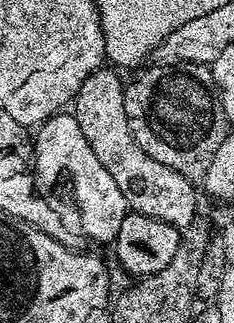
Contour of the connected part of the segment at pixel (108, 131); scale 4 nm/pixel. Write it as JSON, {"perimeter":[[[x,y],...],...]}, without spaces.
{"perimeter":[[[106,65],[92,72],[84,81],[84,85],[80,85],[78,96],[73,101],[73,117],[80,125],[84,137],[88,137],[88,145],[92,145],[92,153],[96,153],[100,165],[108,169],[112,181],[116,181],[116,186],[120,188],[120,193],[124,193],[126,206],[133,214],[156,217],[156,221],[164,221],[179,229],[187,227],[199,214],[198,195],[194,192],[197,191],[195,184],[180,173],[176,173],[176,169],[168,169],[168,165],[160,165],[156,157],[148,157],[148,153],[140,149],[136,137],[132,137],[132,129],[128,129],[128,113],[124,113],[124,79],[117,74],[121,75],[117,70]]]}

